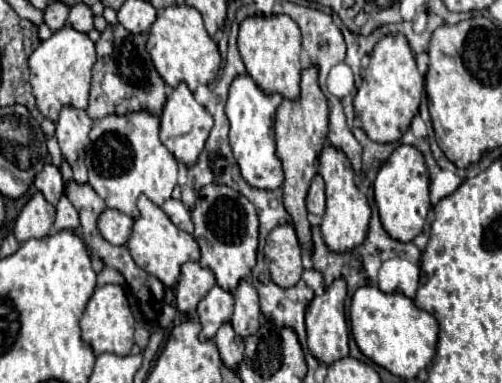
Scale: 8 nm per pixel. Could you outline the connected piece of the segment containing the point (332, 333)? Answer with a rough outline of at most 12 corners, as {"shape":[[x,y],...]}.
{"shape":[[343,279],[305,313],[309,353],[325,365],[349,355]]}

